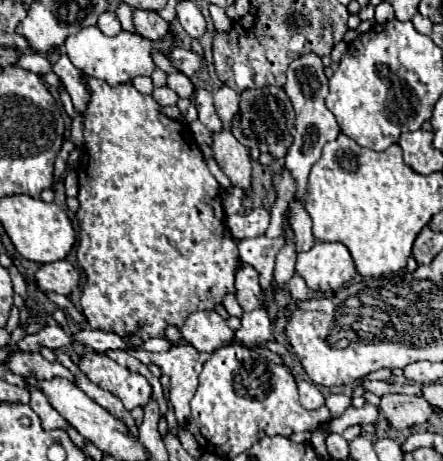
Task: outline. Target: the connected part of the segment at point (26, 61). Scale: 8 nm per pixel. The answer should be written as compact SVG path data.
M32 49L30 51L24 51L20 55L18 65L24 67L24 69L28 69L28 71L32 71L32 73L36 73L36 75L46 75L52 69L52 65L48 63L46 55L44 53L38 53L38 51L32 51Z

